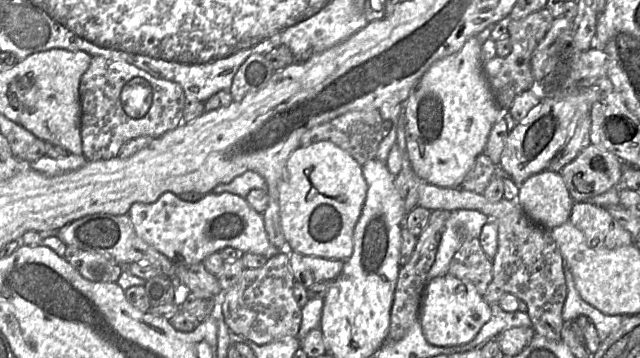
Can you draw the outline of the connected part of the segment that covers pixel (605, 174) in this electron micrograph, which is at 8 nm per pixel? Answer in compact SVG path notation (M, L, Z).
M590 144L560 174L574 202L587 202L620 187L624 163L615 154Z

